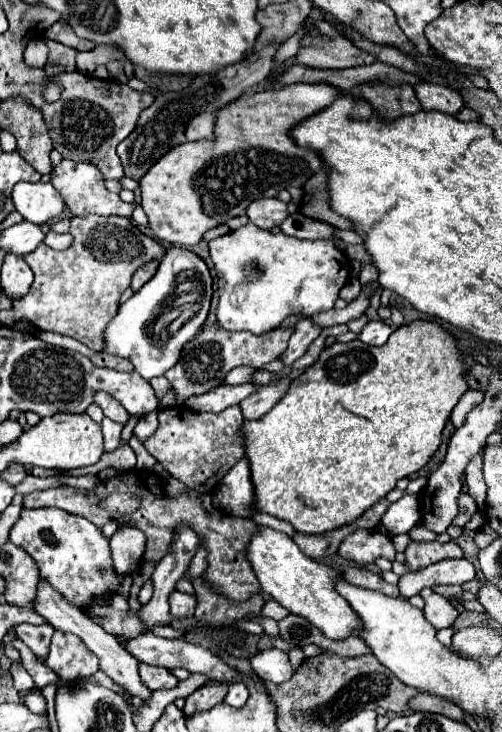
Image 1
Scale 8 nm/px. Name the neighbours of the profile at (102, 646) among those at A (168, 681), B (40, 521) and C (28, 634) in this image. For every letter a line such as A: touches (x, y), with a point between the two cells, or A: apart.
A: touches (148, 686)
B: touches (61, 594)
C: touches (51, 625)

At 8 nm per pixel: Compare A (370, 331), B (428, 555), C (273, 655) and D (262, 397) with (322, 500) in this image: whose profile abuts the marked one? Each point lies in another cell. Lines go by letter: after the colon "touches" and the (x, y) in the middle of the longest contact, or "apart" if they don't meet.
A: touches (376, 345)
B: apart
C: apart
D: touches (271, 408)

